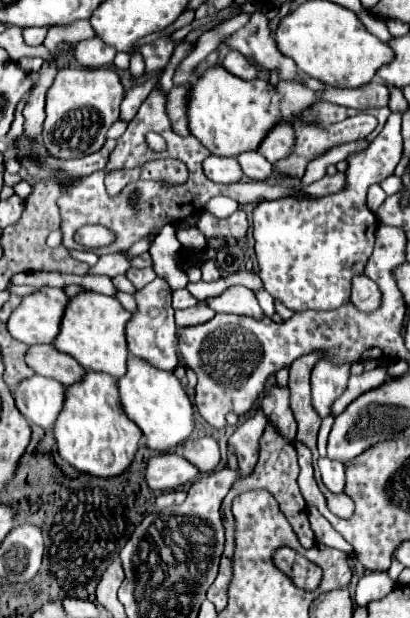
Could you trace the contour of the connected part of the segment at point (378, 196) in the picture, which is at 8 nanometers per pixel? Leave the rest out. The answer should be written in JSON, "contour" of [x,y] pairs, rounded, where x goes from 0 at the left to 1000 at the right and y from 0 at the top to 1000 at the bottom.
{"contour":[[[920,296],[920,299],[905,299],[895,311],[895,333],[907,343],[917,343],[924,337],[924,332],[939,325],[939,312],[934,312],[934,306],[929,306],[929,299]]]}

